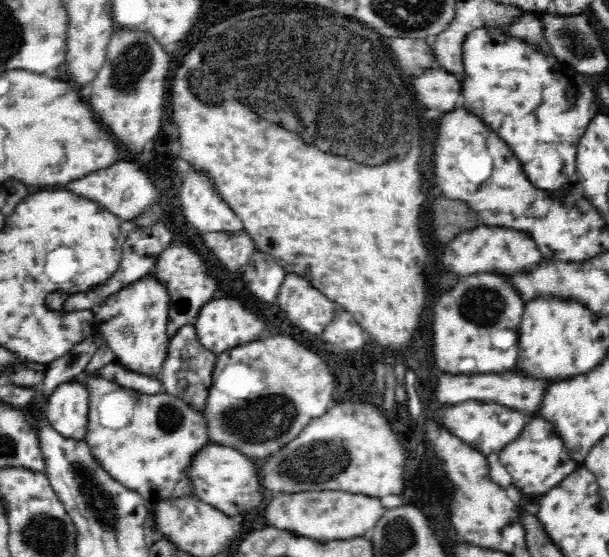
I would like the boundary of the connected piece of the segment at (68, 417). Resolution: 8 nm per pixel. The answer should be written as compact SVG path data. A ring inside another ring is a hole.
M75 380L61 384L47 398L45 419L53 430L67 439L85 441L89 426L88 396L85 385Z

